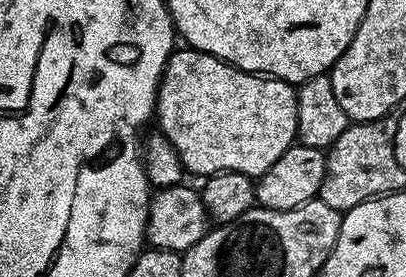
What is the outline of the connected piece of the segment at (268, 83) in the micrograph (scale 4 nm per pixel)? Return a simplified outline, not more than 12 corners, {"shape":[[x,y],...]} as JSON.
{"shape":[[180,46],[154,113],[185,173],[264,175],[296,88]]}

